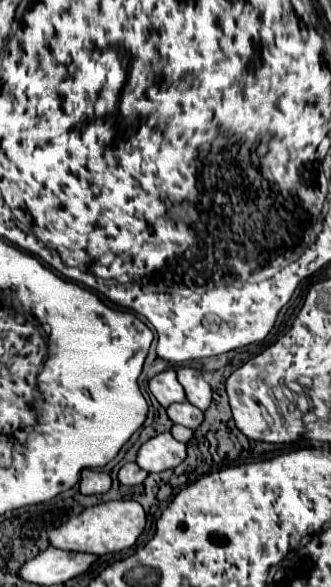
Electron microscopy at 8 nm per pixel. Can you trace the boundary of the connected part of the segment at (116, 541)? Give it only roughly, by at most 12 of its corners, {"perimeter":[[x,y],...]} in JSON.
{"perimeter":[[108,501],[48,531],[56,549],[106,555],[136,543],[140,503]]}

